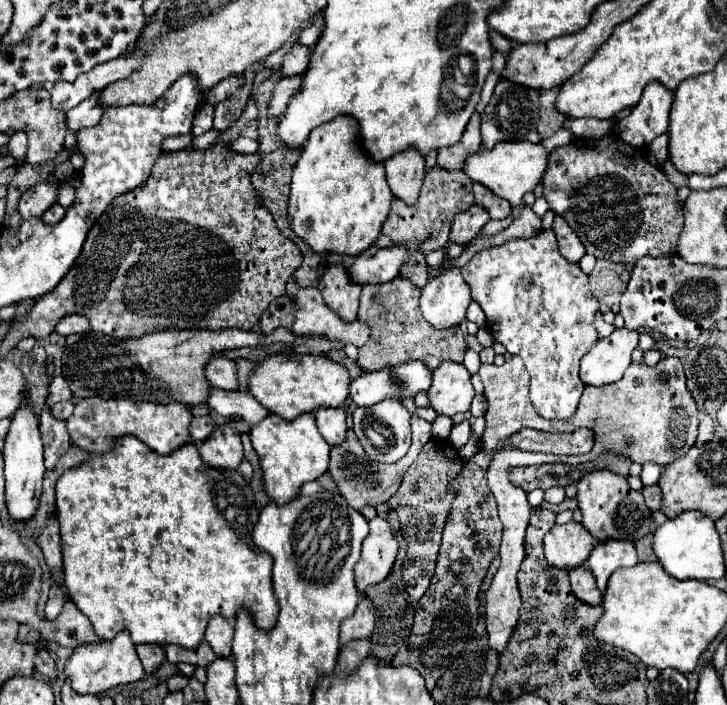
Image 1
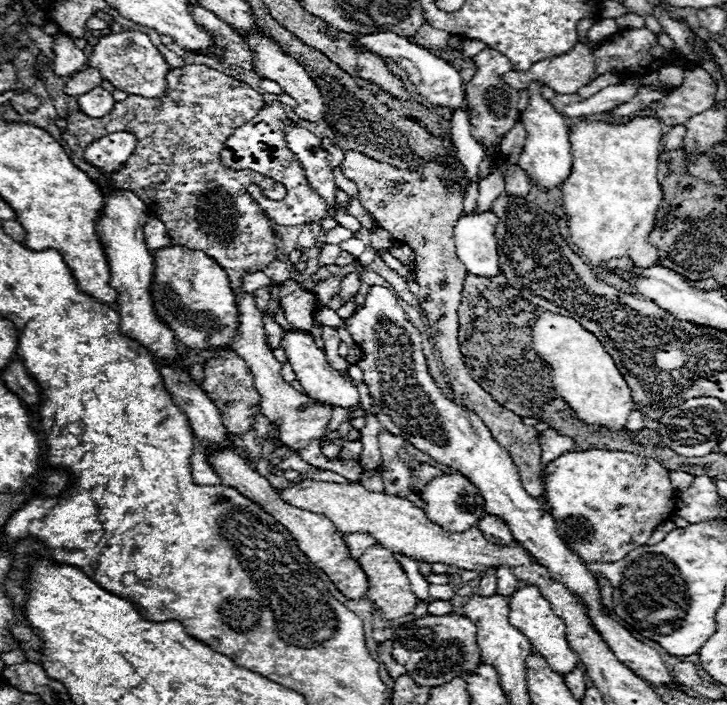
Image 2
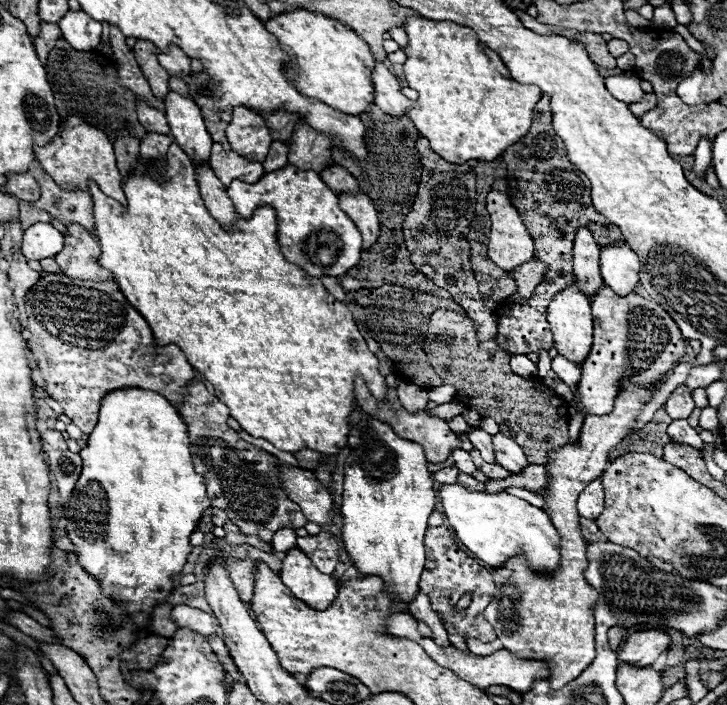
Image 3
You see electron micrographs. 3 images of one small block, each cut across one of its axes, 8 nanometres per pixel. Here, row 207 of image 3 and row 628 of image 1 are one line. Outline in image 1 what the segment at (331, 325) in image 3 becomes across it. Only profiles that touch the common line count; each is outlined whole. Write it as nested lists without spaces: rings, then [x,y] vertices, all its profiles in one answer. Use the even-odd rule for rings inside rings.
[[[122,436],[116,438],[110,450],[106,452],[90,452],[90,458],[80,462],[74,468],[68,468],[56,482],[56,512],[60,516],[60,534],[62,534],[62,558],[64,558],[64,586],[68,590],[70,600],[86,614],[94,626],[94,632],[102,640],[114,638],[120,630],[130,630],[134,644],[176,644],[182,648],[196,648],[202,638],[208,620],[214,614],[222,614],[228,620],[234,620],[234,614],[240,606],[254,614],[254,622],[258,628],[270,630],[276,622],[278,600],[272,592],[272,556],[260,552],[252,542],[252,530],[258,522],[258,510],[254,504],[254,492],[250,484],[238,474],[238,470],[224,470],[206,466],[200,458],[198,446],[188,442],[174,450],[168,456],[156,454],[148,450],[138,438]]]

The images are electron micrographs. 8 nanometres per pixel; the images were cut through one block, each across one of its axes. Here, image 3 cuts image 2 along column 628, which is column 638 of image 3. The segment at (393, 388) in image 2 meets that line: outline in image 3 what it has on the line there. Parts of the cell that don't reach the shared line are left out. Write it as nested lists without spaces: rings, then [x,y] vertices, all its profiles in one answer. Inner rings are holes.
[[[646,630],[632,634],[626,644],[620,648],[620,662],[628,662],[638,668],[650,666],[664,650],[668,650],[670,638],[662,630]]]

